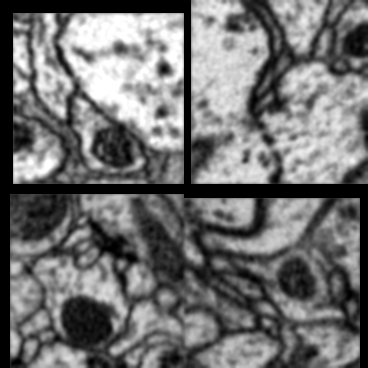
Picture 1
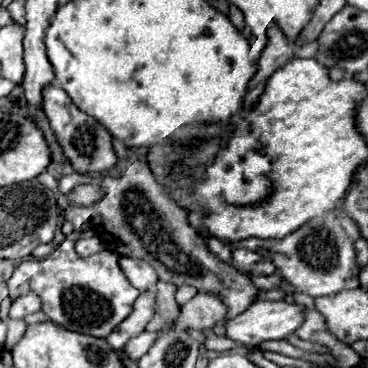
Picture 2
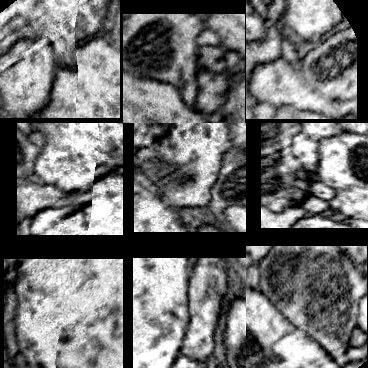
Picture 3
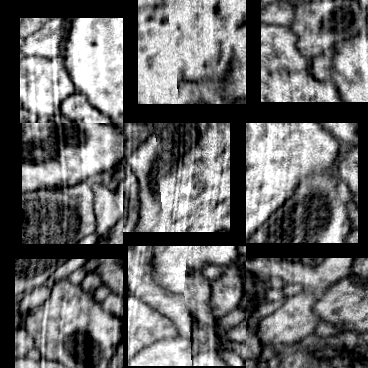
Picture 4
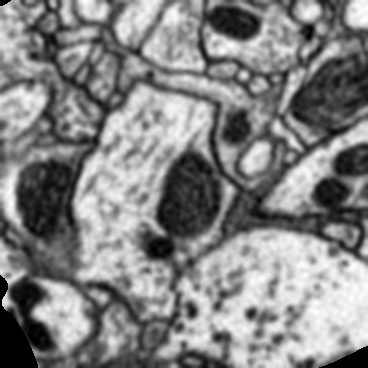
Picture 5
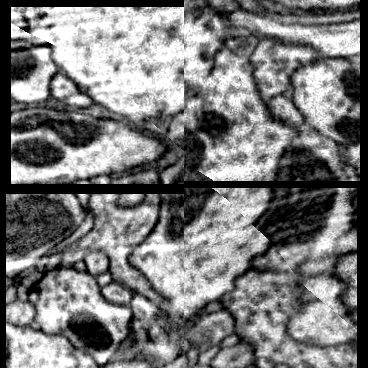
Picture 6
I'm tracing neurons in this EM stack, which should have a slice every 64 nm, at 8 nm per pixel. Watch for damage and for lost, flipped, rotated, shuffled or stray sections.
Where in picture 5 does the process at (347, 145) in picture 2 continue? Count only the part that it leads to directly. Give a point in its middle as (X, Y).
(150, 196)

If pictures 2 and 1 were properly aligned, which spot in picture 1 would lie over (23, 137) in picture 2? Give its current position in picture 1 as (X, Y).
(48, 137)

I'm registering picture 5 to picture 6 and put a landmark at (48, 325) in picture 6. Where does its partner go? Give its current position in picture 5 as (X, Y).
(277, 10)

